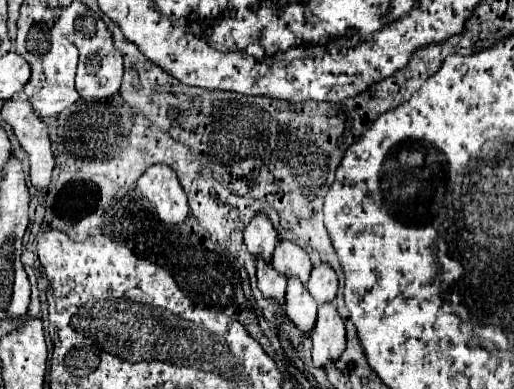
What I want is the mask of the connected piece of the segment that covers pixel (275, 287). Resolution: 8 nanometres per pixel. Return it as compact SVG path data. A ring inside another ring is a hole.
M258 259L256 271L258 271L258 289L262 291L262 295L274 299L274 303L278 303L278 299L284 299L288 279L282 279L282 275L274 275L274 269L268 263L262 263L262 259Z

